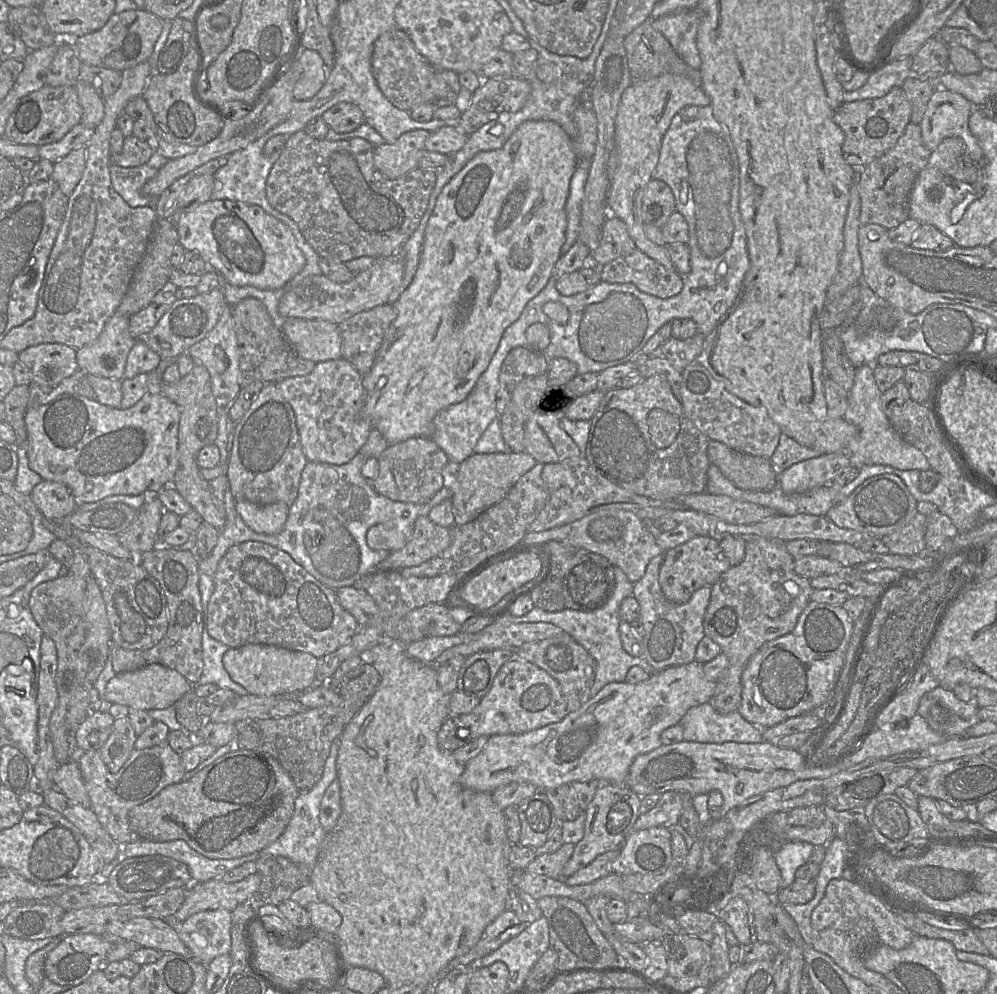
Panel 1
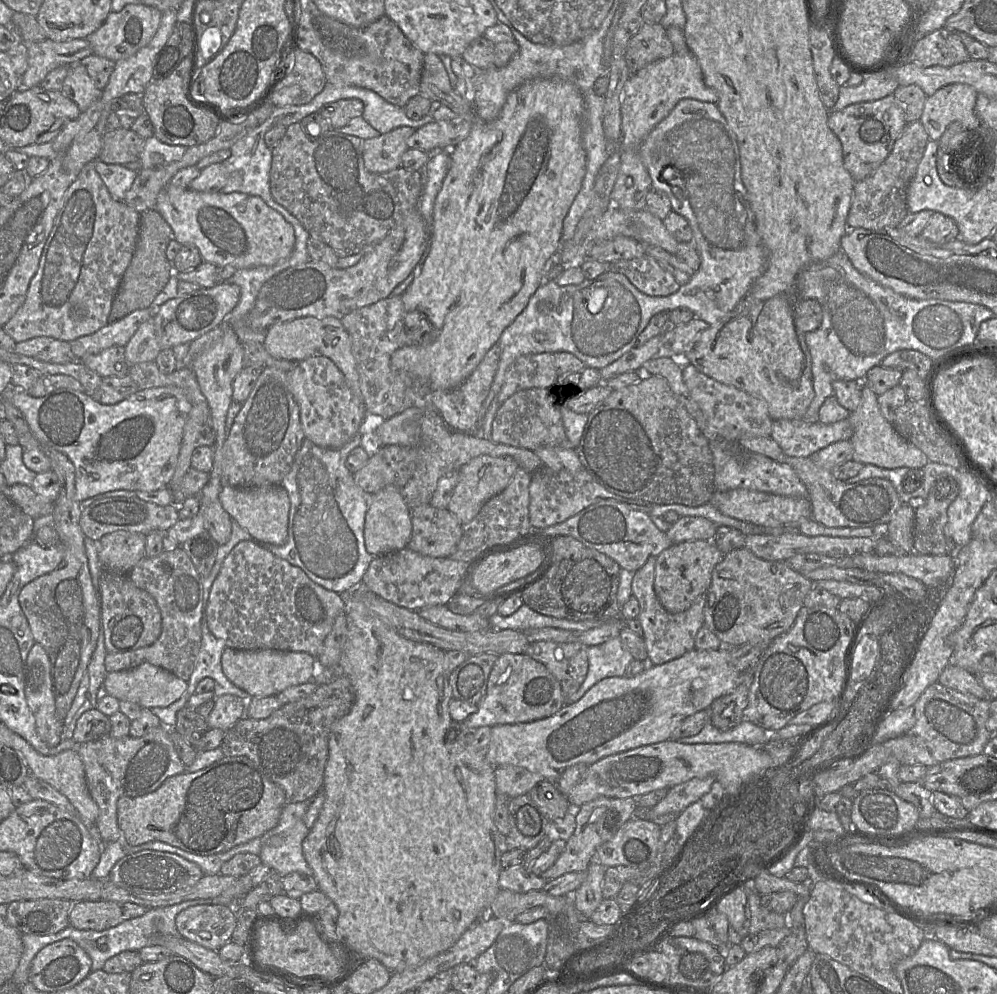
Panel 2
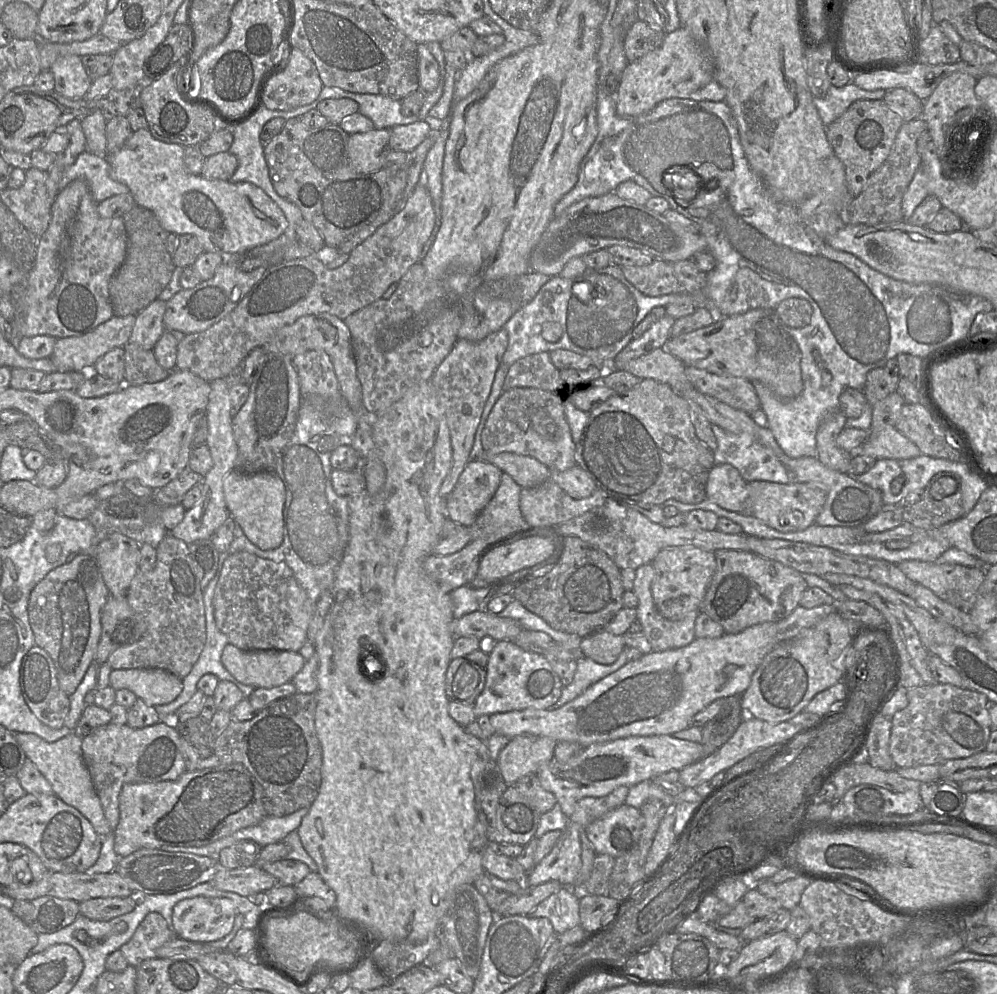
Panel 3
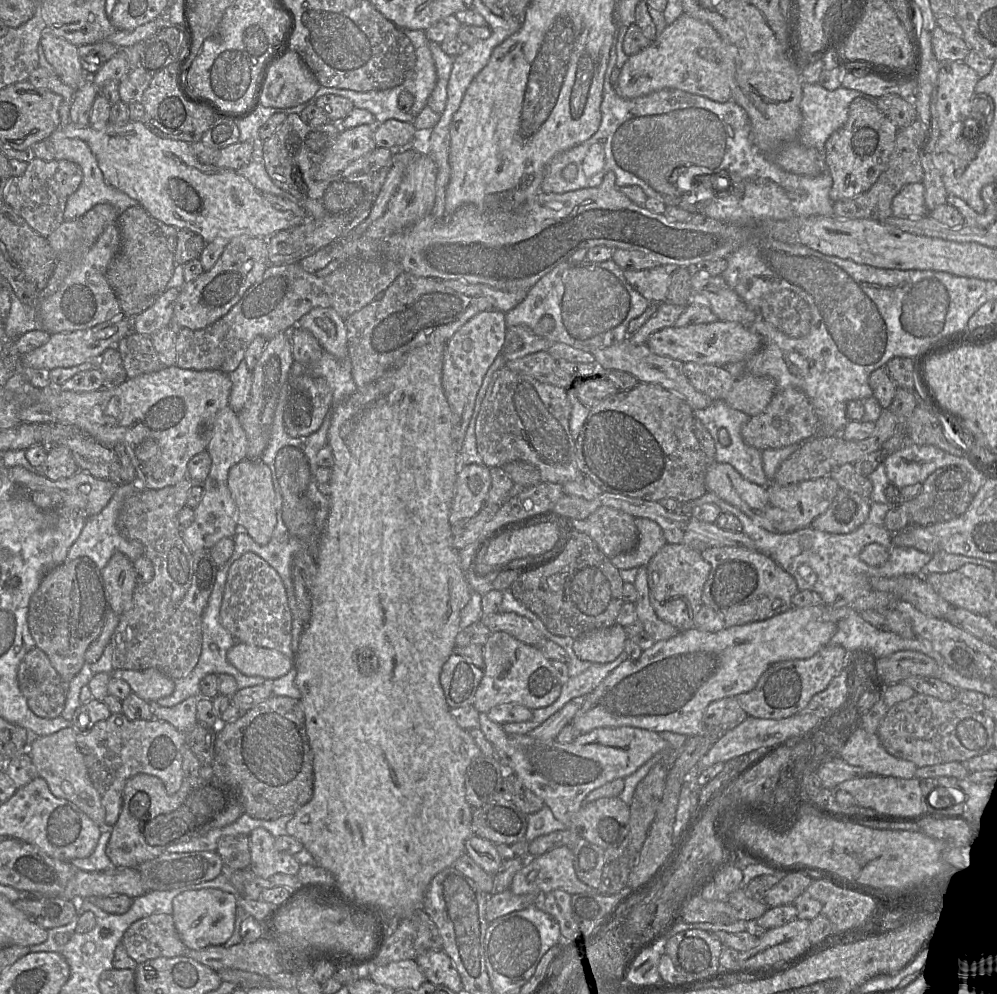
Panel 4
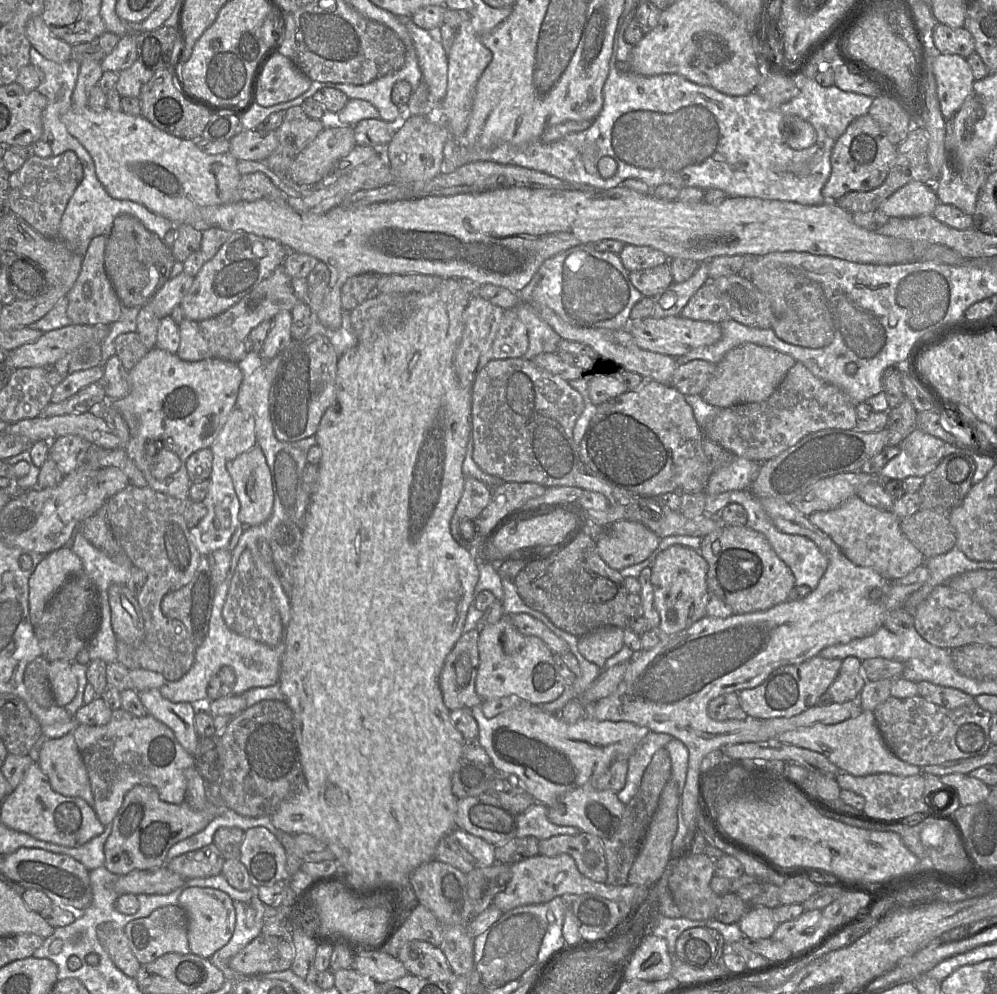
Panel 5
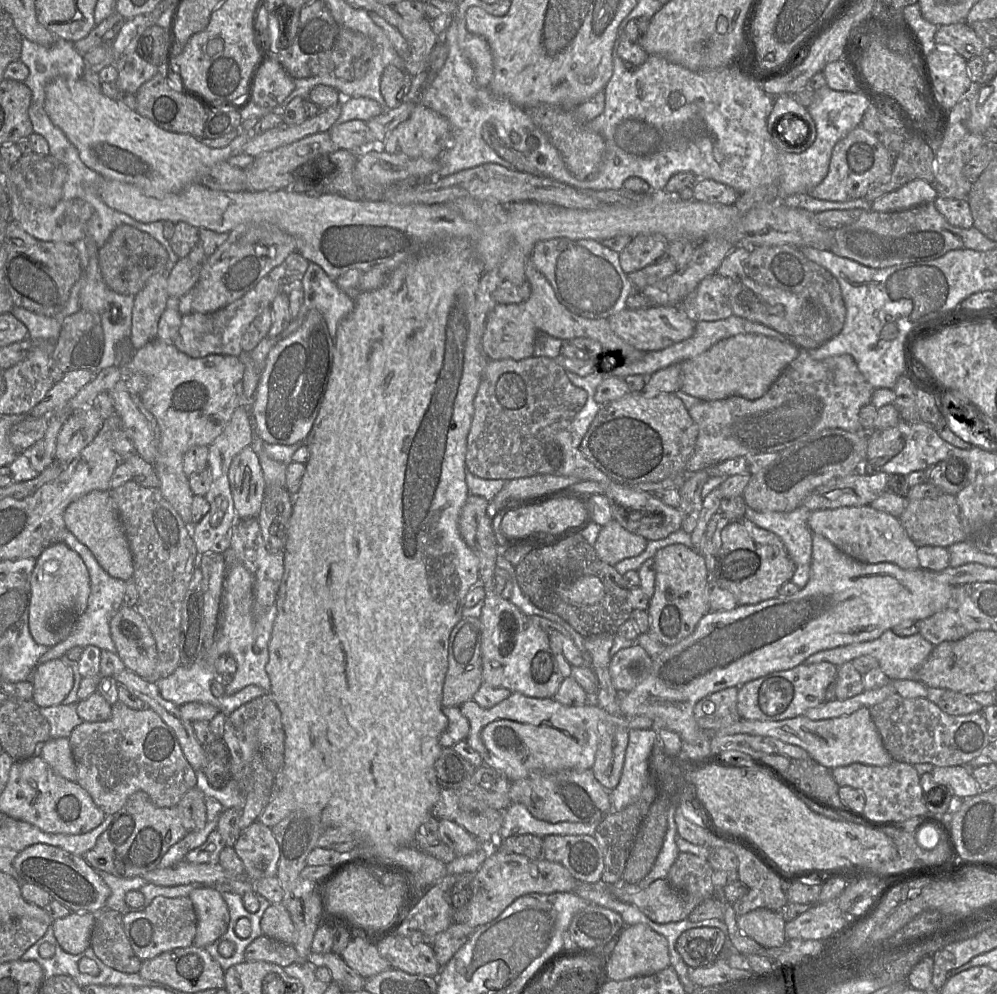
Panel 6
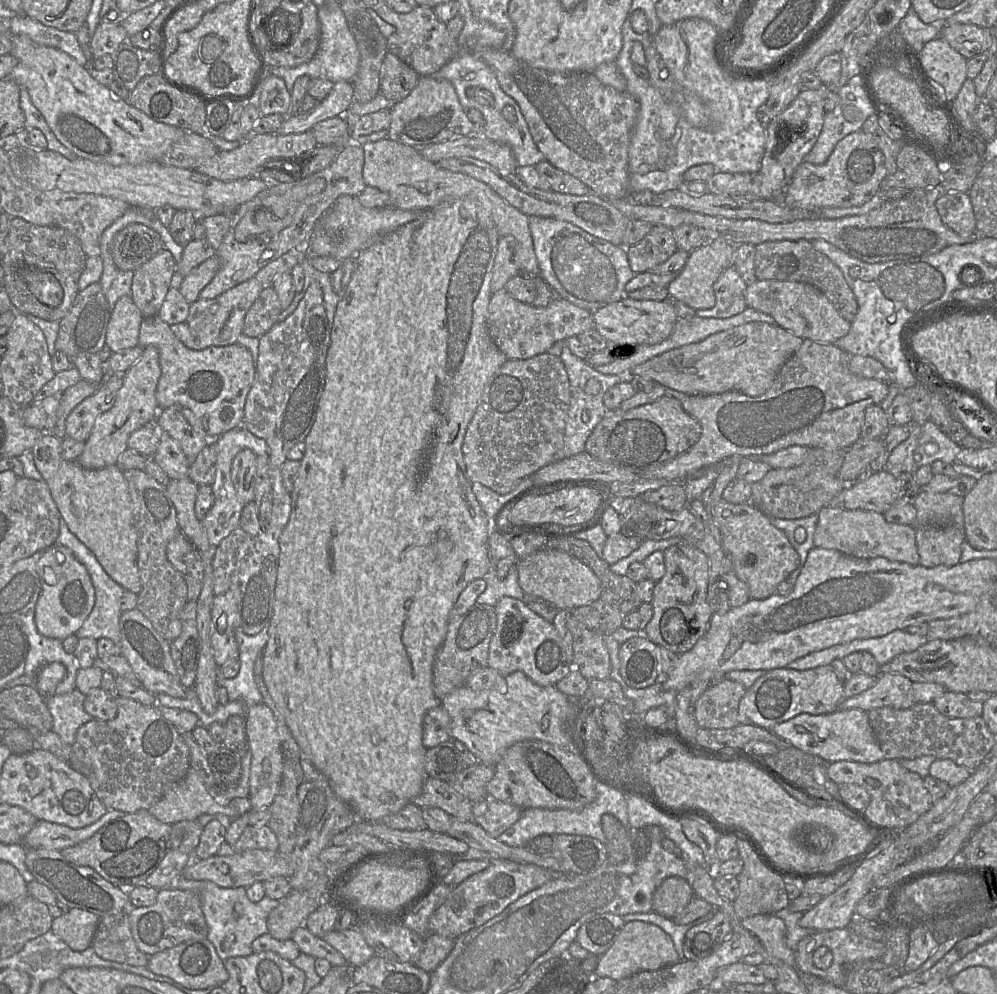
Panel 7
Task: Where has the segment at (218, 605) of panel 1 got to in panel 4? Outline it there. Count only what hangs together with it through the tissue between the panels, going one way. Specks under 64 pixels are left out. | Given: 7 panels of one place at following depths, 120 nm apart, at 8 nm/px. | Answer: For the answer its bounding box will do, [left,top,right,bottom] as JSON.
[220,552,293,657]

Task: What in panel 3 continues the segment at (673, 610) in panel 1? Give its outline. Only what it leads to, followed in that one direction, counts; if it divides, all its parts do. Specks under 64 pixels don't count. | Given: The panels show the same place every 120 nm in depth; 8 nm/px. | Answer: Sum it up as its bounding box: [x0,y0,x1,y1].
[633,563,701,652]

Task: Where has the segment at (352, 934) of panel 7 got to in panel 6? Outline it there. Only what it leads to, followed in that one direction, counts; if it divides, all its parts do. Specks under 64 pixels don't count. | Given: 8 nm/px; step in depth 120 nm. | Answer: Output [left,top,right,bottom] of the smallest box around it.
[341,939,392,978]

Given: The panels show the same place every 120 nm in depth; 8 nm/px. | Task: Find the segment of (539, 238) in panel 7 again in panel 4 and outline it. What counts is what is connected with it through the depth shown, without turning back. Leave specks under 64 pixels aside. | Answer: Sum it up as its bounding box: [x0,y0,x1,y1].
[505,259,650,351]

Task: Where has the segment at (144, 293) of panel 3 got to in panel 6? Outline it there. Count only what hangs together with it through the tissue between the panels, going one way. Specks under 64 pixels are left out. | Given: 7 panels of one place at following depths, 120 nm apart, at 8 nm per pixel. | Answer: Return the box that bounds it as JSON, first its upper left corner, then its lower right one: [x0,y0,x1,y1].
[99,224,169,296]

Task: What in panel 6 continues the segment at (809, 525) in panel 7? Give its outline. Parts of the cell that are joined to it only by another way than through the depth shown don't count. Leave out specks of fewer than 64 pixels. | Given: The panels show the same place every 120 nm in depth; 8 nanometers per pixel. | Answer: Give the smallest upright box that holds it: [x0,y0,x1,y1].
[745,505,813,588]

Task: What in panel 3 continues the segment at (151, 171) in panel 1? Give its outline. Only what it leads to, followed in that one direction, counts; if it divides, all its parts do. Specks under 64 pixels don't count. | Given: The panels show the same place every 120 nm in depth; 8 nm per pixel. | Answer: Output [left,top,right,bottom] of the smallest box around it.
[60,150,129,203]

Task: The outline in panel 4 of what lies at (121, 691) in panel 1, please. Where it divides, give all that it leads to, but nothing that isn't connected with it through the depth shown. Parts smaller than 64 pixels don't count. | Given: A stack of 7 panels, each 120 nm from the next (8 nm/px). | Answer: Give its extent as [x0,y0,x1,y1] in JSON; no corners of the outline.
[111,668,175,702]

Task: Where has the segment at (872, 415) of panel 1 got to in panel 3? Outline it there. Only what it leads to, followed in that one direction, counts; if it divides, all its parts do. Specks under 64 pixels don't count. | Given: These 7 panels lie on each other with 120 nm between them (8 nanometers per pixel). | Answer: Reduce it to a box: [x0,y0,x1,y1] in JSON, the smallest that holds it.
[862,426,921,459]

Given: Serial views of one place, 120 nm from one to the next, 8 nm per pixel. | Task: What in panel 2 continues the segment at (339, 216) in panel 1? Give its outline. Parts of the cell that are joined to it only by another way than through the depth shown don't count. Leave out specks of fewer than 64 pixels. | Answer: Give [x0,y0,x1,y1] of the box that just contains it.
[270,123,423,257]

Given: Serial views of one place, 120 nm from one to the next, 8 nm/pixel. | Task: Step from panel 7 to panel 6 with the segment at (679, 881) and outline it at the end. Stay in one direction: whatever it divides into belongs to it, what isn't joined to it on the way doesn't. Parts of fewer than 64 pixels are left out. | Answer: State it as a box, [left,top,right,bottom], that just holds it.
[610,879,700,923]

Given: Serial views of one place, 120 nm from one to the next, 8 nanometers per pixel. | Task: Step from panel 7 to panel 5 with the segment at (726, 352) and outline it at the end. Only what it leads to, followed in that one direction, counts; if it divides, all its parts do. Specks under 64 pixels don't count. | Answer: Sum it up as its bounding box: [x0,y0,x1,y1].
[700,343,795,408]

